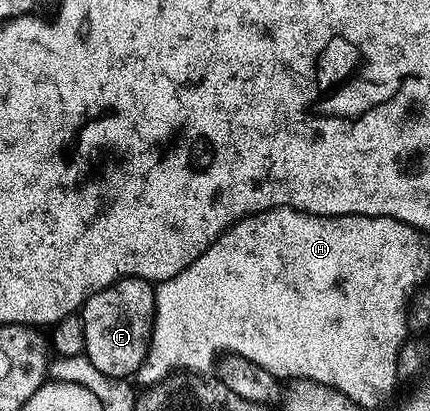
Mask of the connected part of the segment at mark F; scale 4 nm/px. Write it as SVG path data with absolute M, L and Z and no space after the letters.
M127 275L93 293L82 305L84 356L90 360L92 367L96 367L96 371L119 379L129 378L129 373L130 376L137 374L140 361L148 352L154 324L154 290L151 282Z

